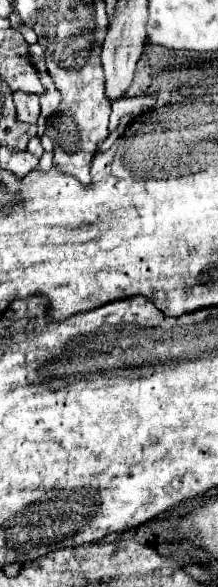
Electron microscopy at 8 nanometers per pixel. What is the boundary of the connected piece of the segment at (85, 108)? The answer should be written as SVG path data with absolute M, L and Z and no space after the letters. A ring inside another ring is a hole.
M50 36L50 50L46 56L54 56L54 60L46 60L46 68L54 78L56 86L62 92L60 108L46 122L46 136L54 142L54 166L78 178L84 186L90 186L90 164L98 152L98 144L108 138L108 116L110 102L104 96L104 72L100 64L102 40L98 36ZM56 48L60 52L56 52Z

